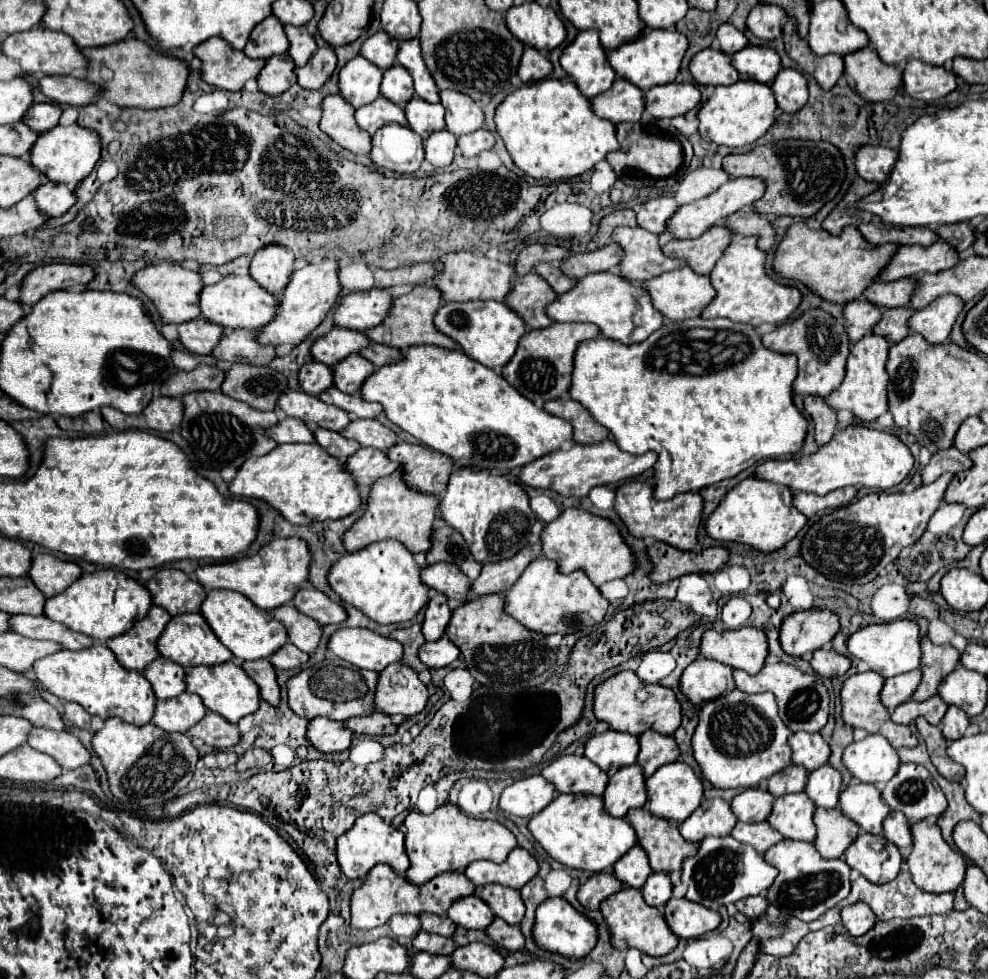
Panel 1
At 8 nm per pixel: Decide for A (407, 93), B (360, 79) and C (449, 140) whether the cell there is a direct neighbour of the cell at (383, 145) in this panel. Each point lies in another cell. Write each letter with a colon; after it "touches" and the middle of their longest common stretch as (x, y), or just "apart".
A: apart
B: apart
C: touches (424, 149)

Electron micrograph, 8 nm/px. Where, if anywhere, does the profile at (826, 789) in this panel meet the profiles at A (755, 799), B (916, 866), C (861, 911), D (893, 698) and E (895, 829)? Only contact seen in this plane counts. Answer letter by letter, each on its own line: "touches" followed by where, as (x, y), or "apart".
A: apart
B: apart
C: apart
D: apart
E: apart

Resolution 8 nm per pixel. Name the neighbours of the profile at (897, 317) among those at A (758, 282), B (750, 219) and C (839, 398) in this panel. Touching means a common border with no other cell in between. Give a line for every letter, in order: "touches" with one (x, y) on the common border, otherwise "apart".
A: apart
B: apart
C: touches (882, 337)

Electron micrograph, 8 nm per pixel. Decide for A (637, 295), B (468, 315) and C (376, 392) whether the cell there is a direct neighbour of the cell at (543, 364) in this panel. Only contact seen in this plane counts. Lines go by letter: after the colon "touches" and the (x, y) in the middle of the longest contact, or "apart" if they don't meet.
A: touches (580, 322)
B: touches (515, 351)
C: touches (518, 391)

